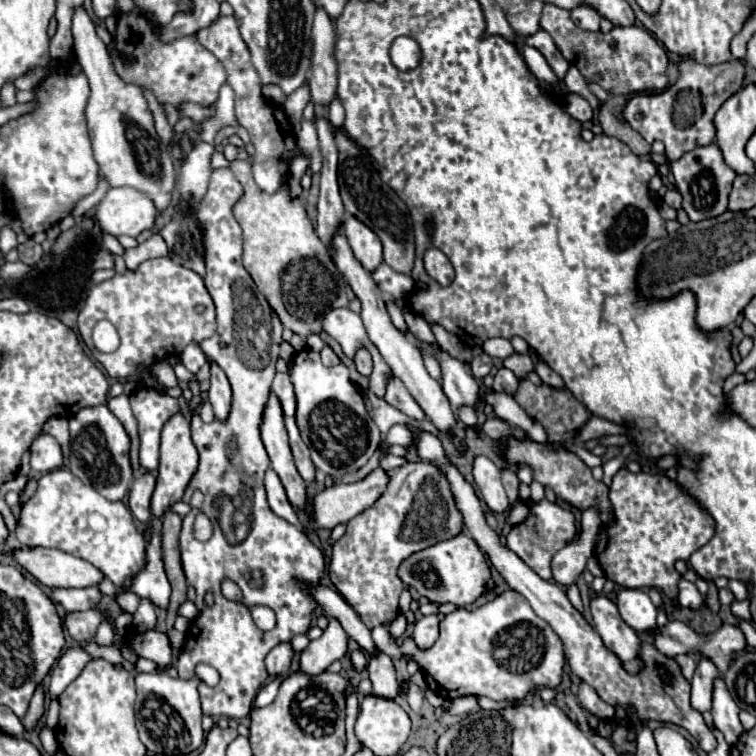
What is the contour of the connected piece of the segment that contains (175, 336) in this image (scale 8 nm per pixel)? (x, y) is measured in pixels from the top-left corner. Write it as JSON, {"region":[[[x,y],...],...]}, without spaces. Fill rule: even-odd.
{"region":[[[155,258],[155,260],[147,260],[143,262],[137,272],[127,272],[123,276],[113,276],[111,280],[105,280],[97,286],[91,288],[91,294],[85,302],[85,308],[79,312],[79,332],[85,340],[85,344],[89,346],[89,350],[93,352],[93,356],[101,362],[101,366],[107,370],[107,374],[113,380],[125,380],[129,376],[137,374],[137,366],[139,364],[147,364],[151,366],[155,360],[167,358],[167,356],[175,356],[179,352],[185,350],[185,346],[189,342],[201,342],[209,336],[213,336],[217,330],[217,322],[215,322],[215,306],[213,300],[209,296],[209,292],[205,290],[203,278],[199,274],[195,274],[189,268],[183,268],[181,264],[175,264],[171,258]],[[203,304],[205,312],[197,314],[195,306]],[[99,320],[109,320],[119,336],[121,336],[121,346],[113,352],[113,354],[103,354],[93,346],[91,340],[91,330]]]}

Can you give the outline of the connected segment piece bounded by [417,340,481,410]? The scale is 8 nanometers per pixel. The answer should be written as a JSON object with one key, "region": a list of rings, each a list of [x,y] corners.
{"region":[[[417,340],[417,346],[429,350],[441,364],[443,370],[443,392],[449,398],[451,408],[461,408],[461,406],[471,406],[477,408],[481,402],[481,388],[477,384],[477,380],[473,378],[473,374],[469,370],[465,370],[465,366],[461,366],[461,362],[457,362],[455,358],[449,358],[449,354],[445,354],[445,350],[433,350],[429,344]]]}

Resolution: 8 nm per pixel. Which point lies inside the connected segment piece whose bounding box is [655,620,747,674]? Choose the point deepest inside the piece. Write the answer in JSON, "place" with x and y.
{"place":[720,647]}

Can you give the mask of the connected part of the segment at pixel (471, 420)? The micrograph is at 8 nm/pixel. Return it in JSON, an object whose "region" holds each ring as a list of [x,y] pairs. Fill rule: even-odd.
{"region":[[[457,410],[457,416],[459,420],[465,424],[465,428],[471,428],[471,430],[477,430],[477,414],[473,410]]]}

